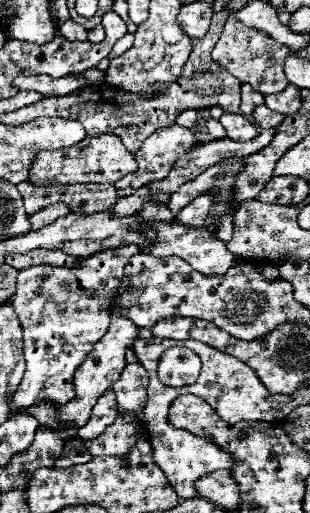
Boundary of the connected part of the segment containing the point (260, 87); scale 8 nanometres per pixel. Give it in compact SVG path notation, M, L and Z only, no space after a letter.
M230 16L224 24L218 44L212 50L212 58L220 66L224 66L230 74L234 74L242 84L250 84L256 92L268 96L268 94L276 94L276 92L284 90L290 84L284 74L284 58L288 58L288 54L292 54L292 52L294 50L276 42L266 32L262 34L256 28L248 28L240 20Z

